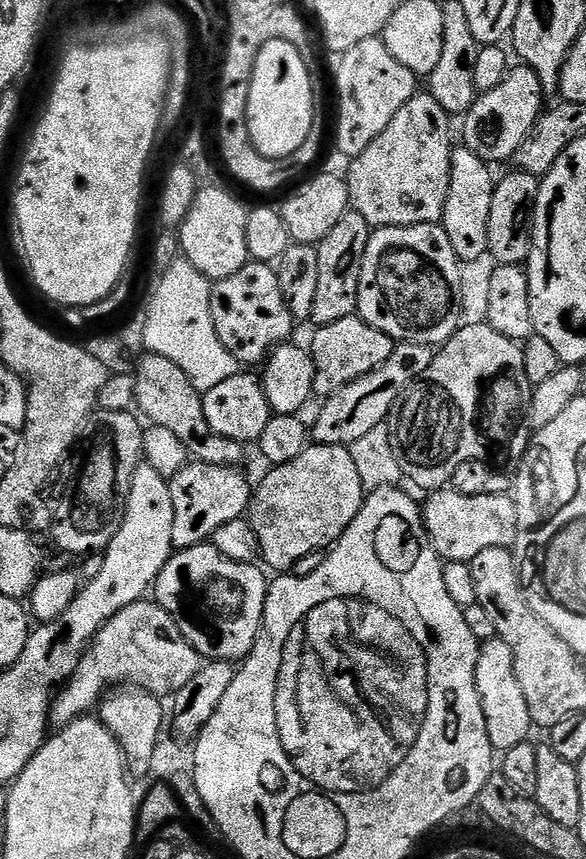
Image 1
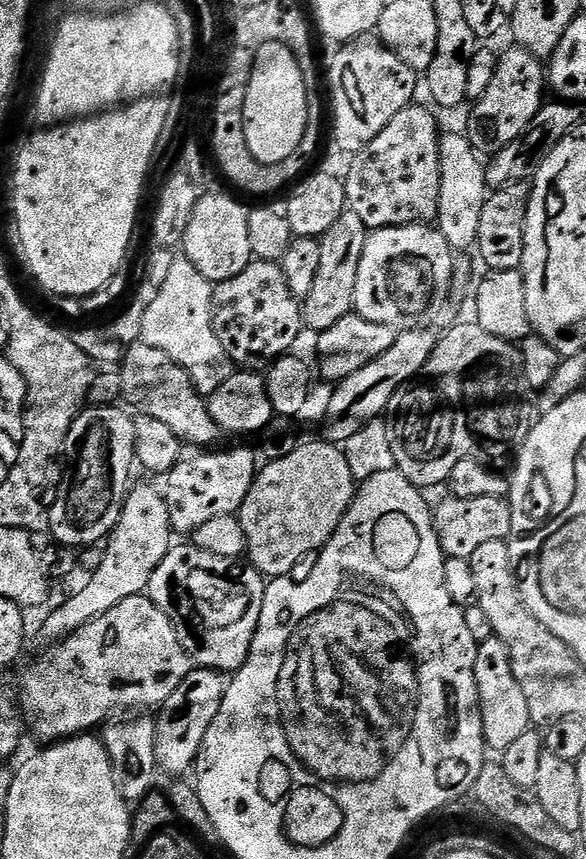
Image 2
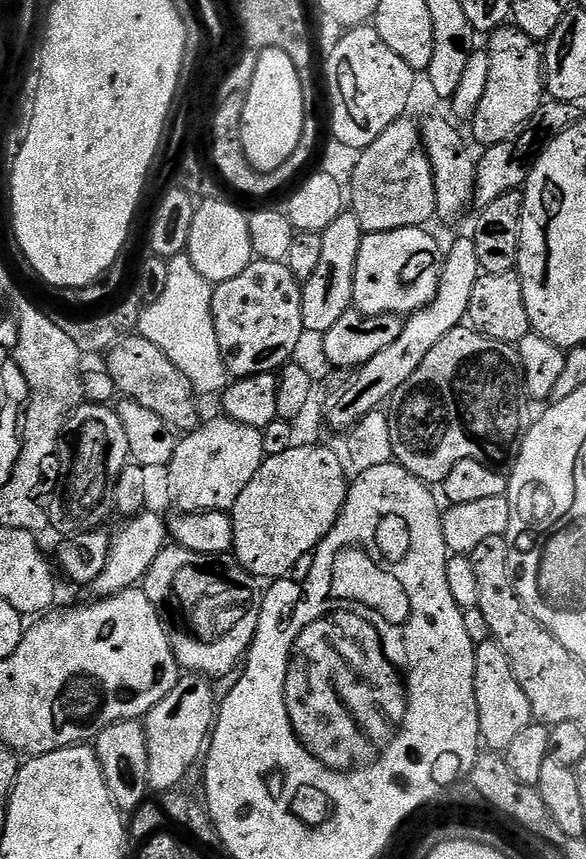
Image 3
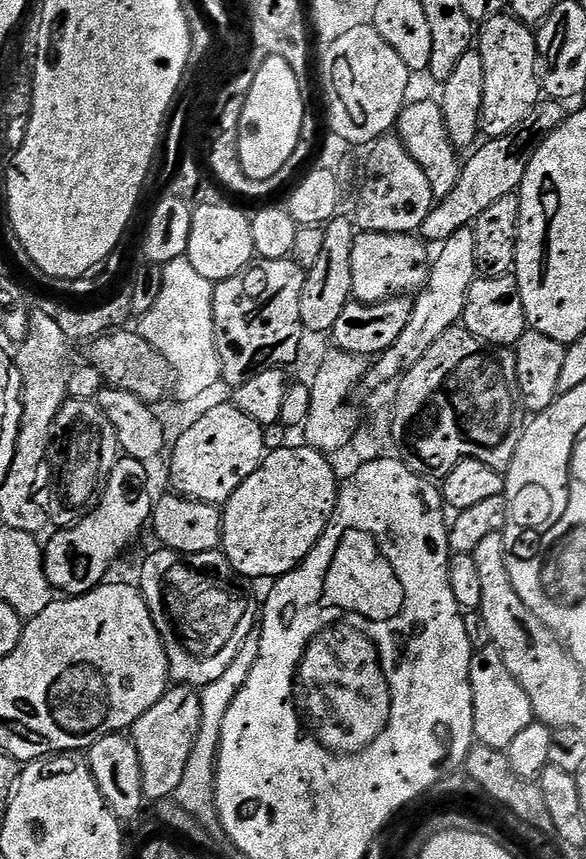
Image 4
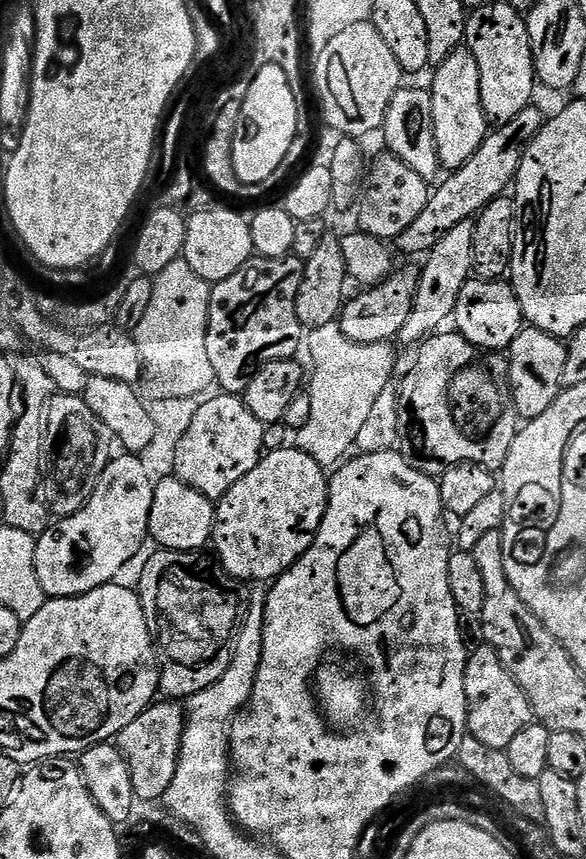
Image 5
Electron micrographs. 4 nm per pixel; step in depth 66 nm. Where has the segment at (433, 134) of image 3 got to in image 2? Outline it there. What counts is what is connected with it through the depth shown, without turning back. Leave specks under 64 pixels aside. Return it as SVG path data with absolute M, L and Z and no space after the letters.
M445 131L440 137L440 169L442 186L438 198L438 214L434 224L453 250L471 249L478 238L478 222L482 219L482 206L488 201L488 174L476 147L463 131Z

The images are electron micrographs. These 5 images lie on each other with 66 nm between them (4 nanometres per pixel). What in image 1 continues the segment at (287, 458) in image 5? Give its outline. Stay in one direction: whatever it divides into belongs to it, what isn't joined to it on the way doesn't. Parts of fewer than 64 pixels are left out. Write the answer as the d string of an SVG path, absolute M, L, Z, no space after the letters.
M313 443L306 450L302 450L302 454L298 454L298 458L294 458L294 462L286 462L285 464L277 464L267 469L269 472L260 480L260 485L255 485L252 493L252 503L248 505L246 519L252 523L254 534L258 538L258 546L260 547L259 559L263 561L269 569L273 568L273 573L284 574L295 566L299 560L304 560L307 556L312 556L315 552L323 553L325 550L331 549L332 545L337 540L342 538L342 534L350 526L350 522L354 522L354 518L358 514L358 510L362 510L366 489L362 484L361 475L358 474L357 467L354 466L354 461L351 458L349 449L343 444L317 444Z

